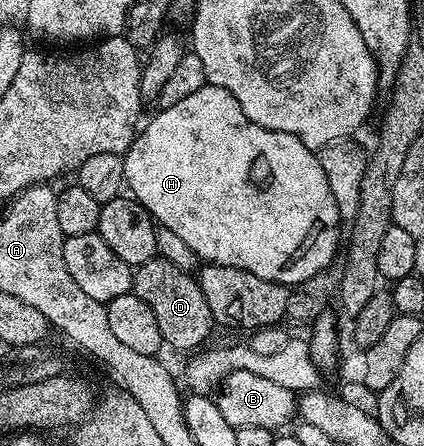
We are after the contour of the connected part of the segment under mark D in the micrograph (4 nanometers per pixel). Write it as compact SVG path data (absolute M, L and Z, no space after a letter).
M158 257L150 259L134 268L133 293L141 297L149 309L153 309L153 317L157 317L157 326L168 348L191 353L206 344L203 342L211 335L213 320L209 304L205 301L205 293L201 293L198 278L192 272L177 269L177 265Z

